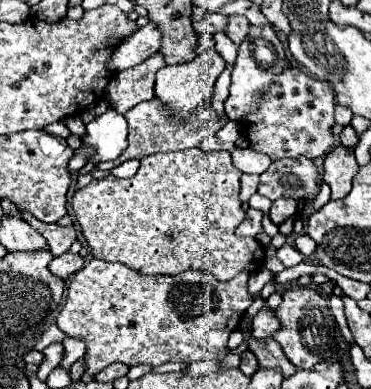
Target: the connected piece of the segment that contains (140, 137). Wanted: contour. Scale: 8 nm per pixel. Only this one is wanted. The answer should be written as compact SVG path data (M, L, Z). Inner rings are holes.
M159 99L139 103L129 113L125 113L125 119L129 123L129 145L115 161L97 163L97 167L103 169L103 171L111 171L113 167L117 167L119 163L123 163L127 159L143 159L143 157L159 153L159 151L177 151L177 149L197 147L197 145L201 145L203 139L215 135L223 127L223 123L219 121L219 117L217 117L217 113L215 113L215 109L211 105L199 107L197 113L187 123L179 123L179 121L175 123L173 119L169 119L169 113L165 111L165 107L163 107L163 103Z

